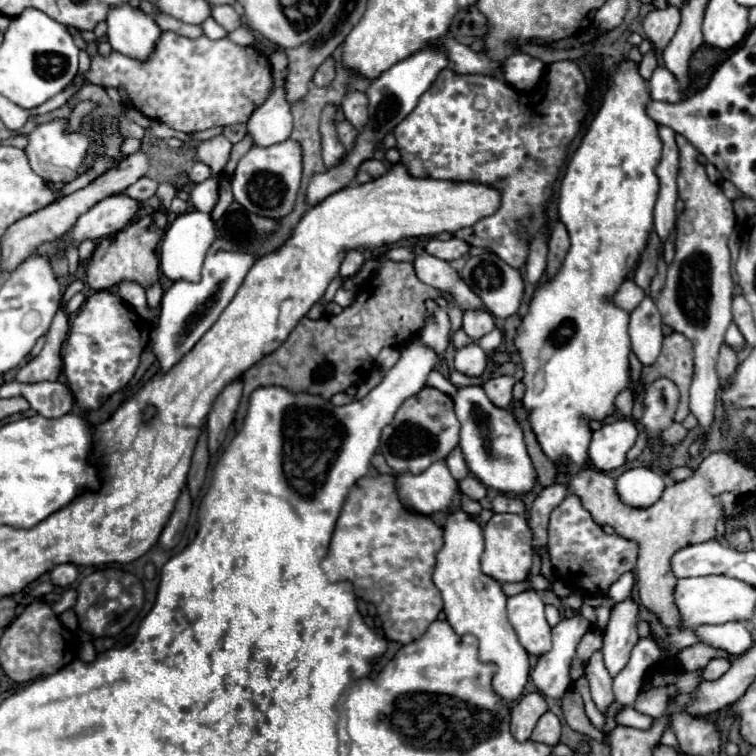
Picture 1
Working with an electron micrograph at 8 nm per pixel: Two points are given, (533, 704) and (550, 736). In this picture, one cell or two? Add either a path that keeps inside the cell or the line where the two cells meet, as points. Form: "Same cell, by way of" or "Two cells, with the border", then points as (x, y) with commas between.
Two cells, with the border (531, 738), (531, 735), (533, 734), (533, 729), (535, 728), (537, 721), (541, 718), (541, 715), (543, 715), (543, 713), (546, 713), (548, 711)

